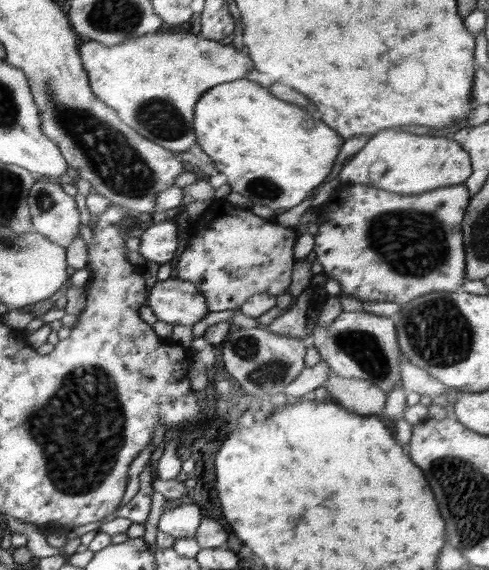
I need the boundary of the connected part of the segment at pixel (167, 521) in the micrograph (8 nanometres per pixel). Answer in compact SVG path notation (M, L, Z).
M182 504L163 512L158 529L177 538L195 538L203 514L195 504Z

